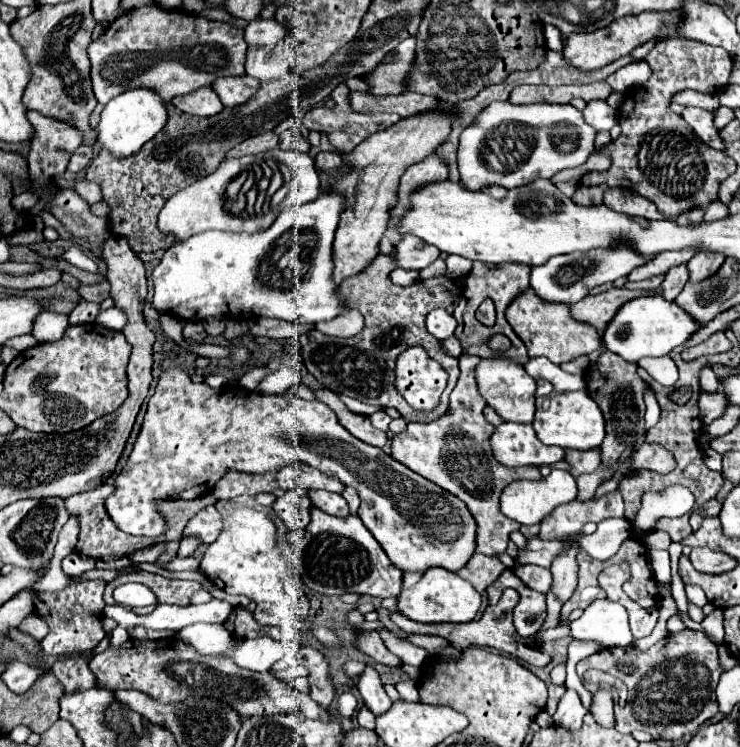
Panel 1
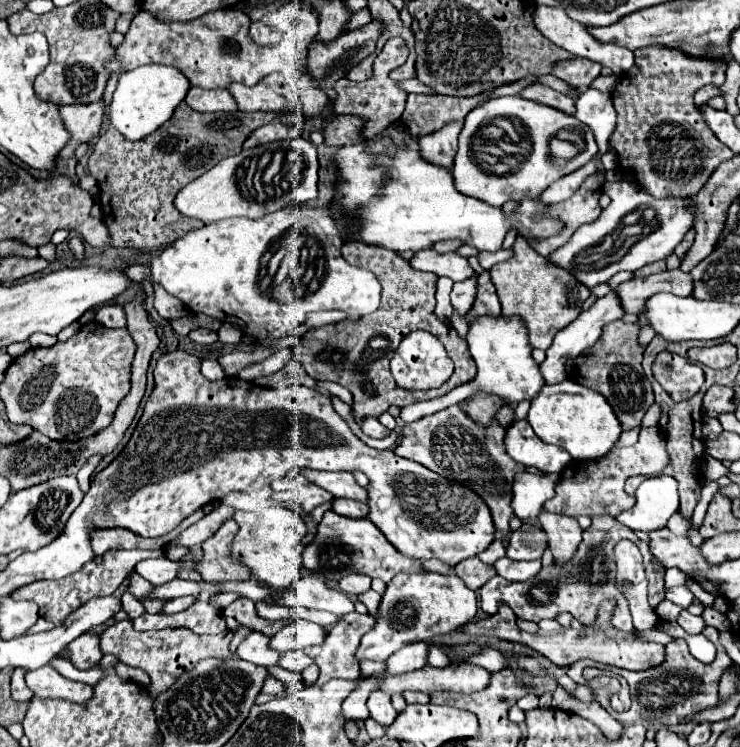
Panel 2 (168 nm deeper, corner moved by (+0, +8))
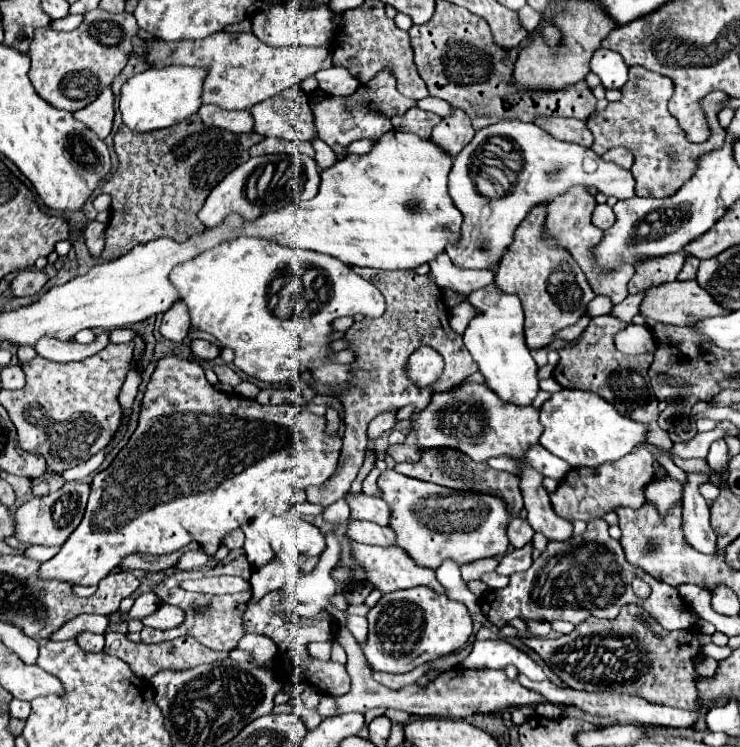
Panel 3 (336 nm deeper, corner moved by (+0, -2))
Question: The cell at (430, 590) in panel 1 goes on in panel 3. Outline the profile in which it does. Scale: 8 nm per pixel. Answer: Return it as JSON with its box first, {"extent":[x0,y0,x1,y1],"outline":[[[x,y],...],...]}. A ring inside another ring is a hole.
{"extent":[363,587,473,673],"outline":[[[409,587],[393,593],[385,593],[379,603],[369,611],[369,635],[363,645],[363,653],[373,671],[407,673],[421,663],[437,659],[447,653],[463,649],[473,633],[469,609],[439,595],[429,587]]]}

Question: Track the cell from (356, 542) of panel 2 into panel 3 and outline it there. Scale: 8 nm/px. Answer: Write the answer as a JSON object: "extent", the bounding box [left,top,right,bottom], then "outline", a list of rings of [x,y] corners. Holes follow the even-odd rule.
{"extent":[349,541,445,593],"outline":[[[349,541],[349,545],[351,545],[351,555],[353,555],[355,563],[365,571],[367,581],[371,581],[379,591],[391,593],[391,591],[397,591],[397,589],[425,585],[425,587],[431,587],[437,593],[445,593],[443,587],[439,585],[439,581],[435,579],[435,571],[433,569],[425,569],[425,567],[417,567],[413,563],[413,559],[403,549],[399,549],[399,547],[363,545],[363,543],[357,543],[357,541]]]}

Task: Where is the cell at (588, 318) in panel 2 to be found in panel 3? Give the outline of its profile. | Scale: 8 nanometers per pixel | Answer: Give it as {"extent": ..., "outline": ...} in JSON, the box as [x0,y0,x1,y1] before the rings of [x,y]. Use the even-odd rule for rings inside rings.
{"extent":[609,293,643,325],"outline":[[[641,293],[641,295],[627,295],[623,303],[613,305],[613,309],[611,309],[609,315],[617,317],[617,319],[621,319],[623,323],[629,325],[629,323],[633,321],[633,317],[639,313],[639,303],[641,303],[641,299],[643,299],[643,293]]]}

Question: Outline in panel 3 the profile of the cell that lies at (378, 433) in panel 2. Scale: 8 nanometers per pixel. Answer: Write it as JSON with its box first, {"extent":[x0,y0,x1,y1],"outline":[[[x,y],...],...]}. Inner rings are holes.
{"extent":[385,445,419,463],"outline":[[[389,445],[385,453],[391,455],[397,463],[399,461],[417,461],[419,459],[417,445],[415,447],[409,447],[409,445]]]}

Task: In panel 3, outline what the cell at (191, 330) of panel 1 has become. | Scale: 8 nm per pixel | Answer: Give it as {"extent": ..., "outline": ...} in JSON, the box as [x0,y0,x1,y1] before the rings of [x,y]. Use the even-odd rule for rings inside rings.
{"extent":[191,339,219,361],"outline":[[[195,339],[191,343],[191,351],[199,357],[199,359],[207,359],[207,361],[213,361],[219,357],[219,347],[205,341],[205,339]]]}

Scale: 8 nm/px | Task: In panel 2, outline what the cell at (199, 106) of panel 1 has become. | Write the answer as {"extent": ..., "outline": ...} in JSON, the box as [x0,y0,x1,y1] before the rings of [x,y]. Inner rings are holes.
{"extent":[185,87,237,113],"outline":[[[191,87],[185,103],[191,109],[197,109],[201,113],[207,111],[237,111],[237,103],[233,95],[227,89],[217,89],[217,91],[205,91],[199,87]]]}

